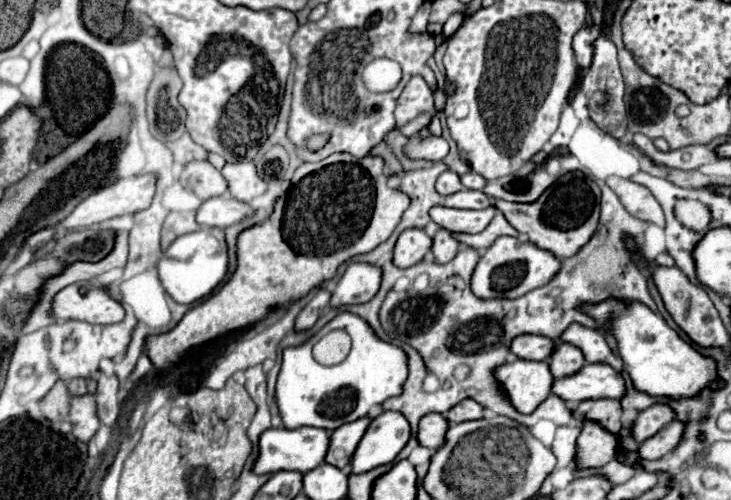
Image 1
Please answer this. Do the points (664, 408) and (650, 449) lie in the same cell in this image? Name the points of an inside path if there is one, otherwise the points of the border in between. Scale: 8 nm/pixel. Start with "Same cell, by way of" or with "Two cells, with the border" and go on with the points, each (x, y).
Two cells, with the border (640, 444), (646, 441), (646, 439), (654, 437), (660, 429), (663, 429), (668, 423), (677, 419)

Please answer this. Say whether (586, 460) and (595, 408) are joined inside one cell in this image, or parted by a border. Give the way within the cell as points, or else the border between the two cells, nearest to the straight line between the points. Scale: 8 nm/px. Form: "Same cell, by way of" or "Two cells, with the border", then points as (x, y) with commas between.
Two cells, with the border (582, 422), (585, 420), (596, 420), (598, 421), (598, 423), (603, 424), (605, 428), (608, 428), (608, 431), (617, 434)

